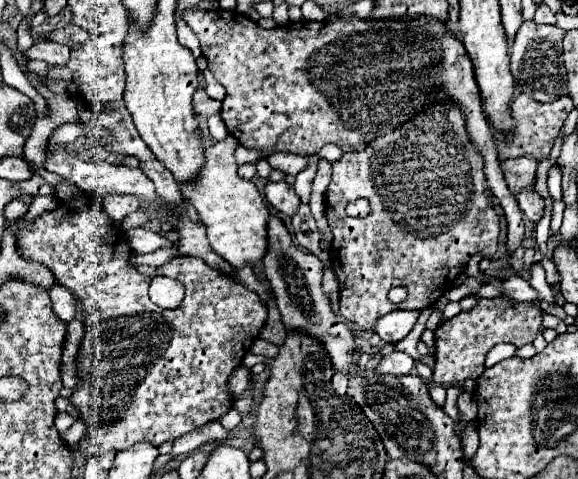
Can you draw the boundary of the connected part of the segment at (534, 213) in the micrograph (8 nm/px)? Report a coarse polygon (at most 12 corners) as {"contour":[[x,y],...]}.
{"contour":[[524,191],[518,207],[534,223],[544,215],[544,199],[536,191]]}

